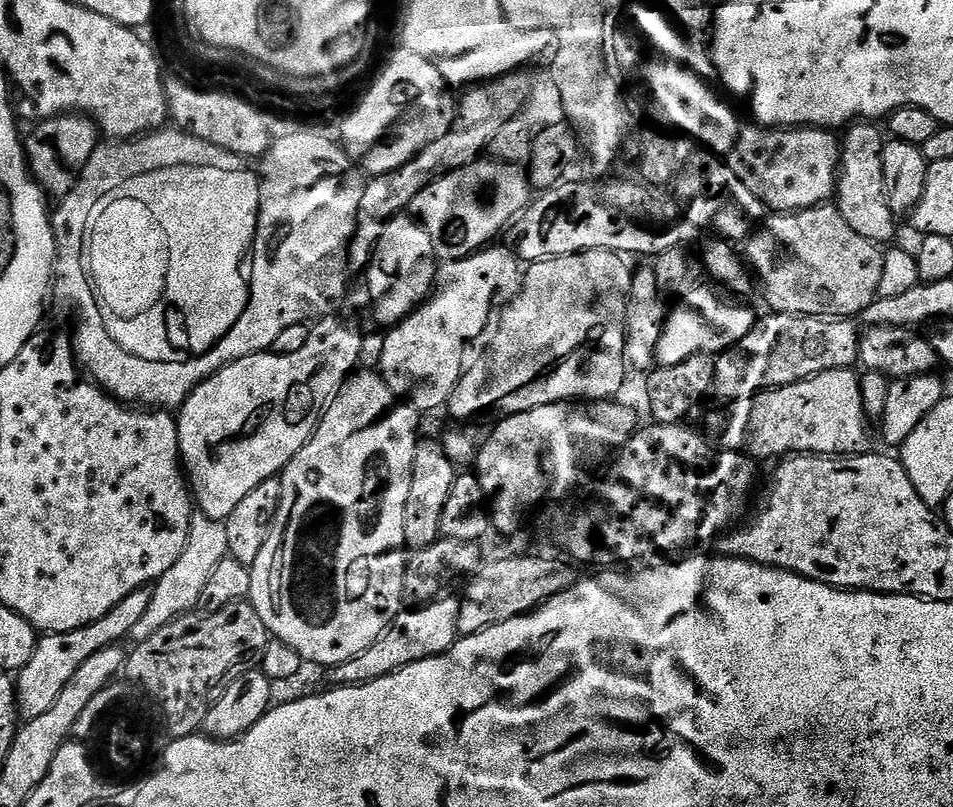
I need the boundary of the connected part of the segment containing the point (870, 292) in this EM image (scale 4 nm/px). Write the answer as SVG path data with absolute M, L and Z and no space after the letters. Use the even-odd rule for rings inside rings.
M835 203L769 215L749 235L746 247L747 263L759 287L764 287L772 312L856 318L880 295L878 282L884 261L881 245L858 234Z

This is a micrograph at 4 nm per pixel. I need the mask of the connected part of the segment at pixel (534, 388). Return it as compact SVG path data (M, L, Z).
M579 252L573 256L538 260L527 265L523 273L520 289L511 300L503 305L504 313L500 316L500 325L496 328L496 337L488 348L488 353L477 364L469 363L466 371L456 383L456 389L448 399L446 412L456 420L480 420L483 416L503 418L522 414L526 410L534 410L547 404L562 404L565 402L608 402L620 392L624 384L624 322L628 315L628 287L632 285L632 272L623 264L621 257L615 252Z

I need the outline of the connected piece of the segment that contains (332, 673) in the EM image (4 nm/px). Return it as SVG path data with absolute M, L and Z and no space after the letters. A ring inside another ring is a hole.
M445 594L430 604L416 606L411 610L401 610L393 618L388 631L380 635L378 642L374 642L362 654L350 658L346 662L331 665L327 669L329 680L327 683L332 686L365 684L391 672L402 670L414 662L422 662L426 658L434 658L444 652L449 652L460 636L458 630L459 609L460 600L457 597L452 597L452 594Z

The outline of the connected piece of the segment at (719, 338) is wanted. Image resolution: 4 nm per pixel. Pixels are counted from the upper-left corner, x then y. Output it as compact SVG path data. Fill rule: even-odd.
M715 287L712 288L691 288L686 295L675 301L676 309L667 313L662 338L658 338L656 364L659 367L678 366L678 362L686 362L686 358L694 358L703 352L727 352L742 338L746 338L746 334L750 334L758 319L757 313L752 313L740 304L723 300L719 296L721 293Z

